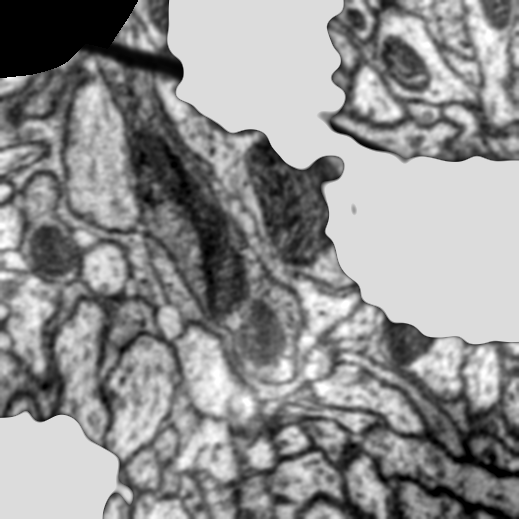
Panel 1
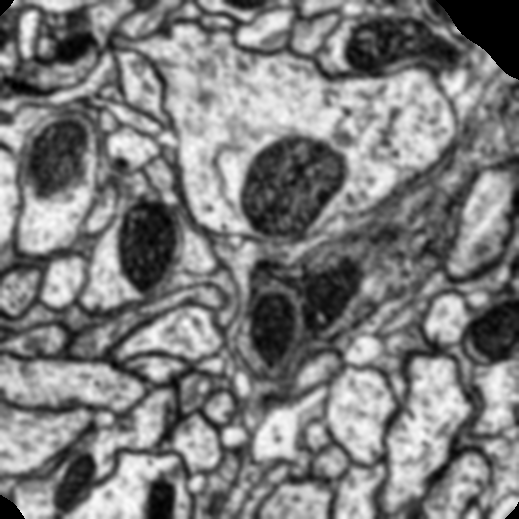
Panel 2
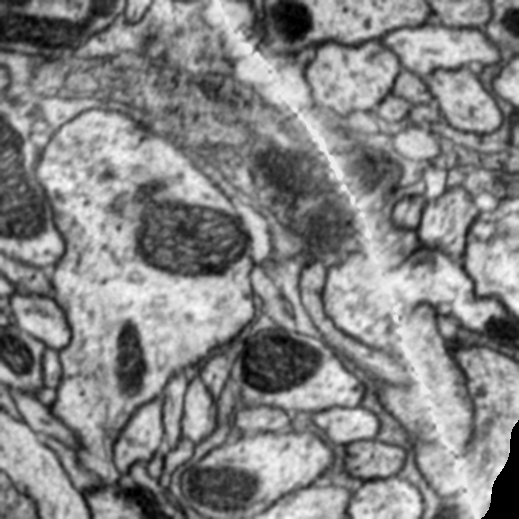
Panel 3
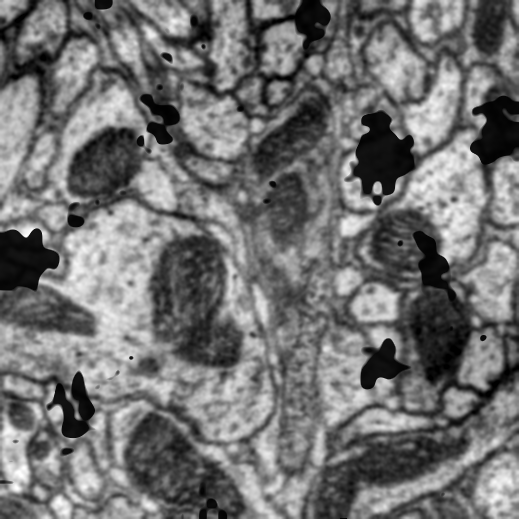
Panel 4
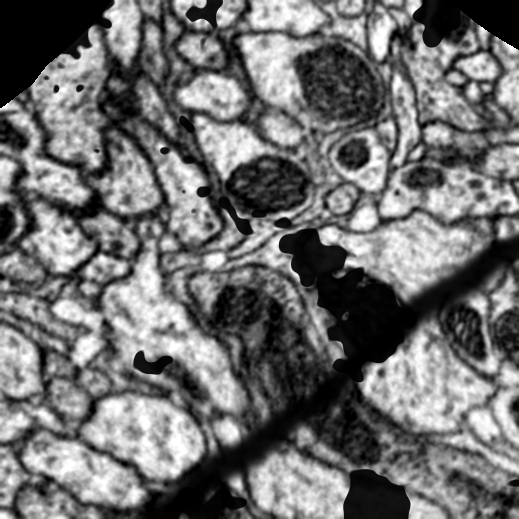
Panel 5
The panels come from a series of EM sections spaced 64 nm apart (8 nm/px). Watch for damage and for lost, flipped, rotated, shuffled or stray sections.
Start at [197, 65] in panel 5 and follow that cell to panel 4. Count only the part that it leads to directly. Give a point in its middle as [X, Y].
[50, 14]

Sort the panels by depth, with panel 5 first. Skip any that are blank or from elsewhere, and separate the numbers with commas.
5, 1, 2, 3, 4

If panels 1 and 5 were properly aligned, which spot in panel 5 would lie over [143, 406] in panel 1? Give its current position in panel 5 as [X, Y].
[143, 422]

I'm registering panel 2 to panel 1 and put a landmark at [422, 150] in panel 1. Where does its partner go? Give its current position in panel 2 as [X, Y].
[203, 59]

